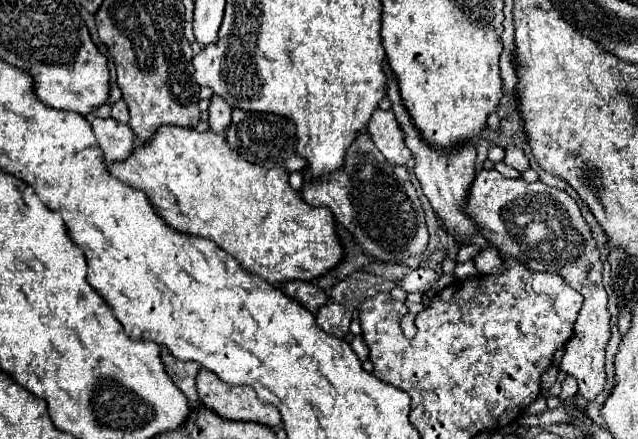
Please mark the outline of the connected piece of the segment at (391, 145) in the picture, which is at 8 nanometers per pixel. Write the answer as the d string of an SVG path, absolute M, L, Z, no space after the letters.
M377 110L375 116L369 120L367 130L389 164L405 166L413 158L411 150L405 146L405 136L401 134L399 122L395 120L395 114L391 110Z

